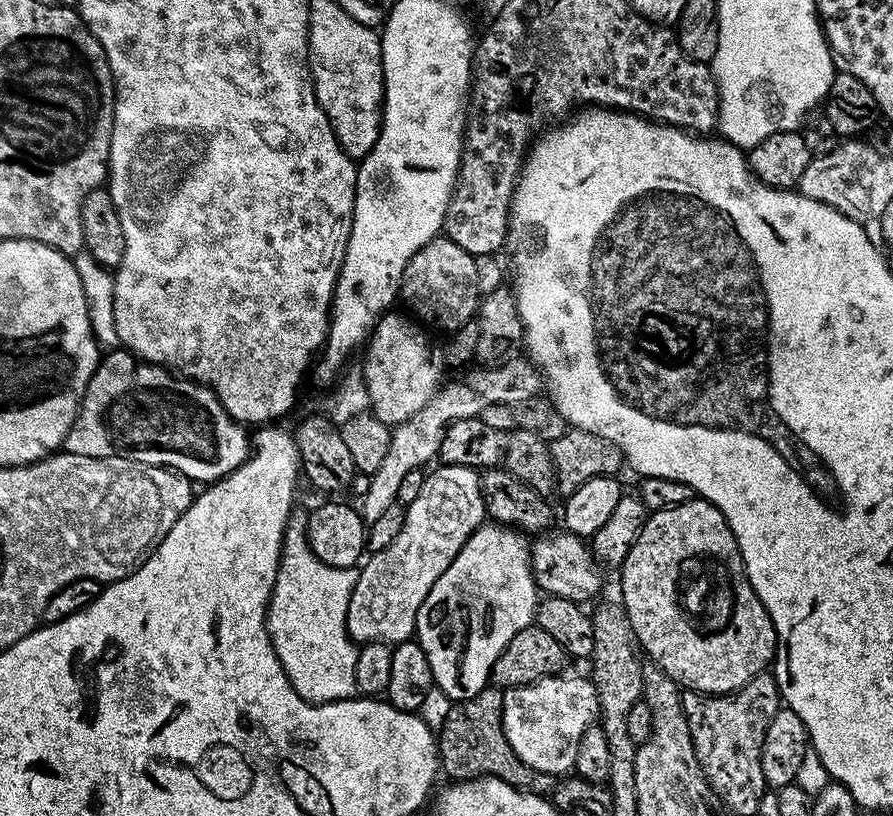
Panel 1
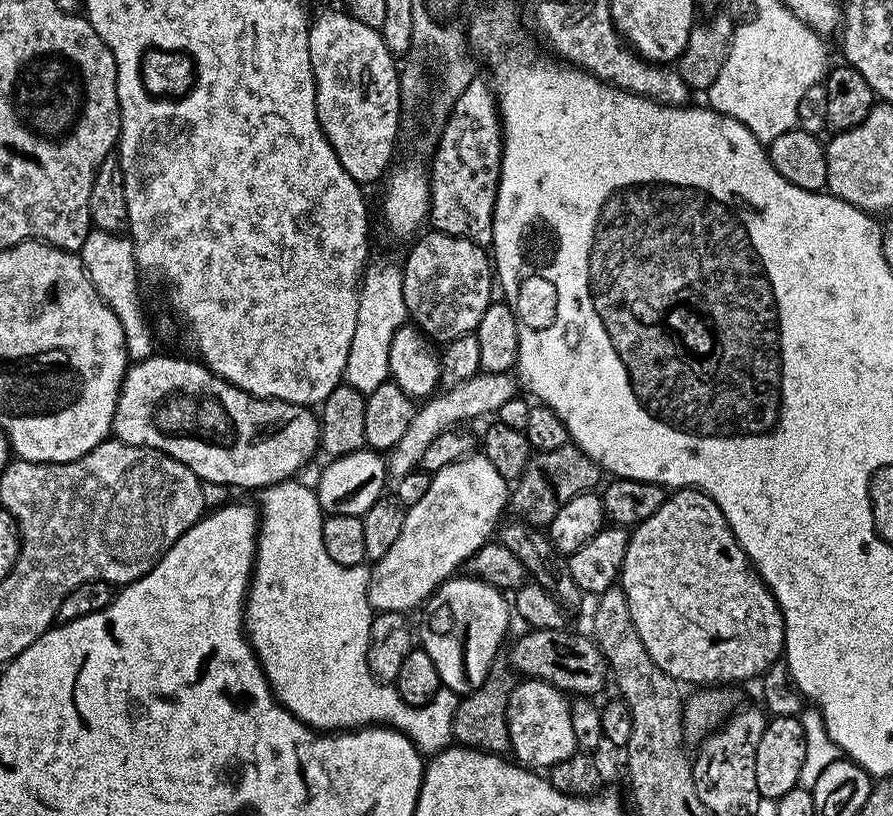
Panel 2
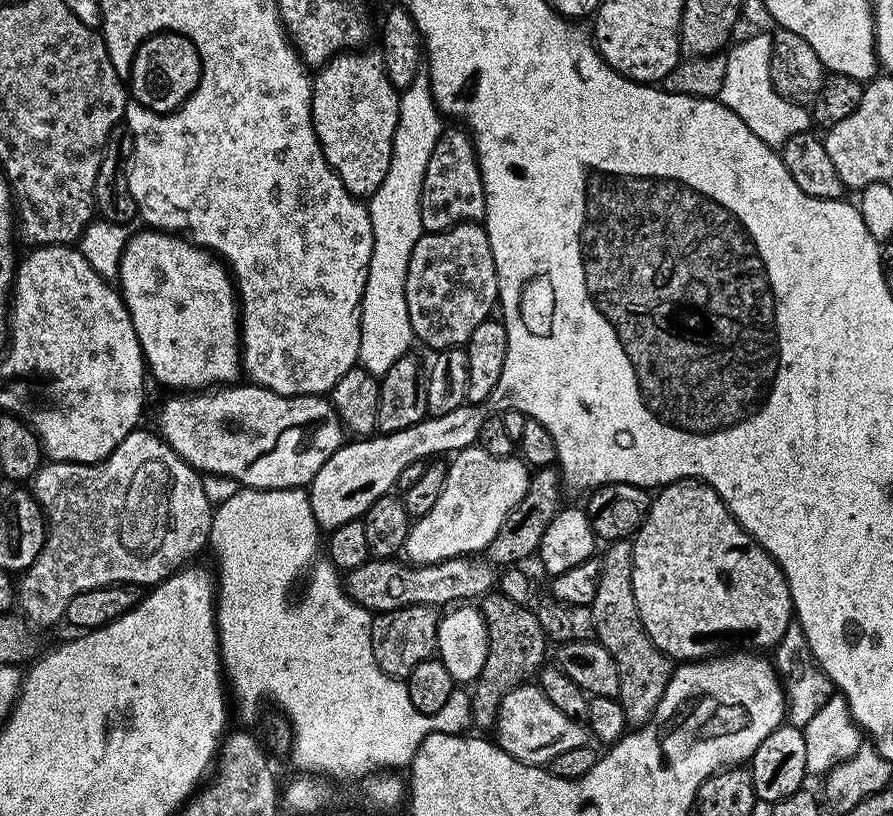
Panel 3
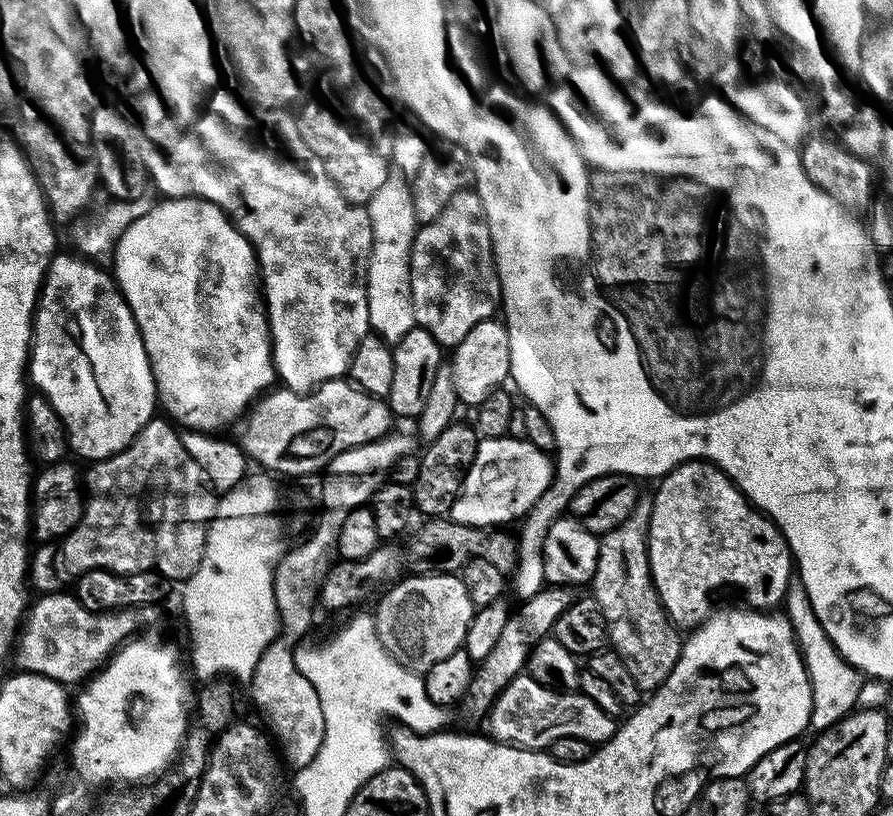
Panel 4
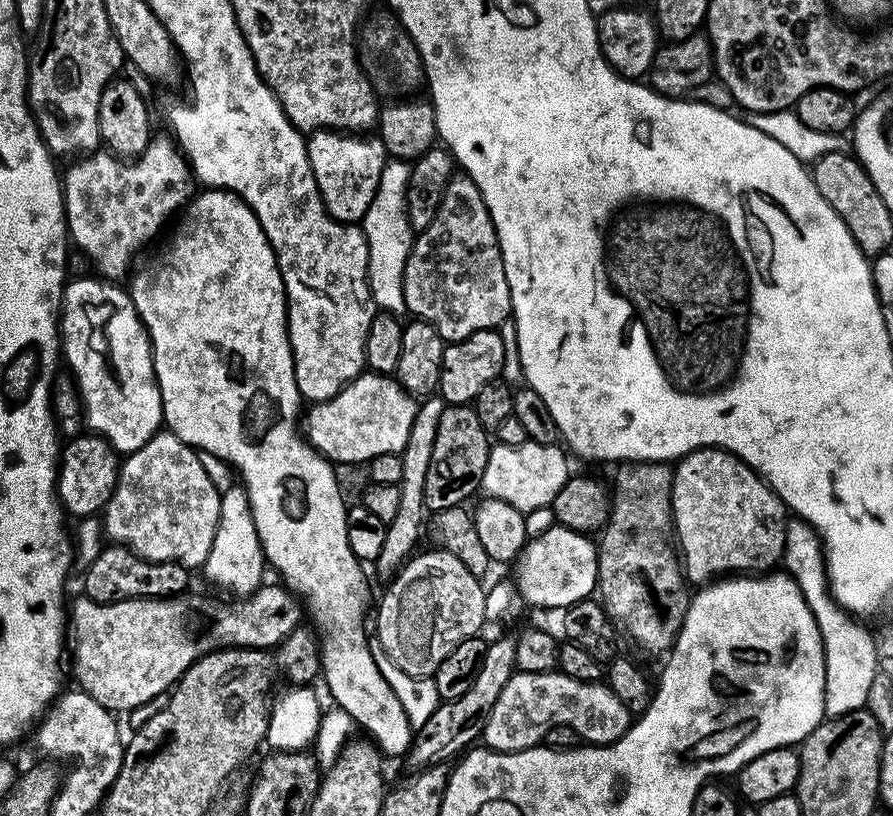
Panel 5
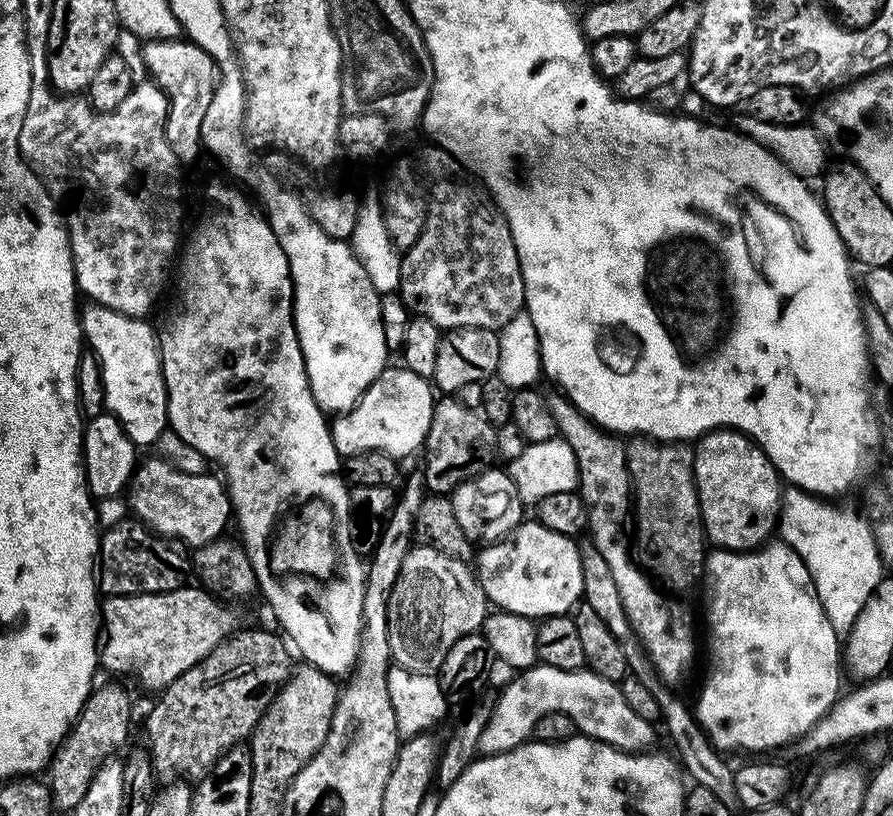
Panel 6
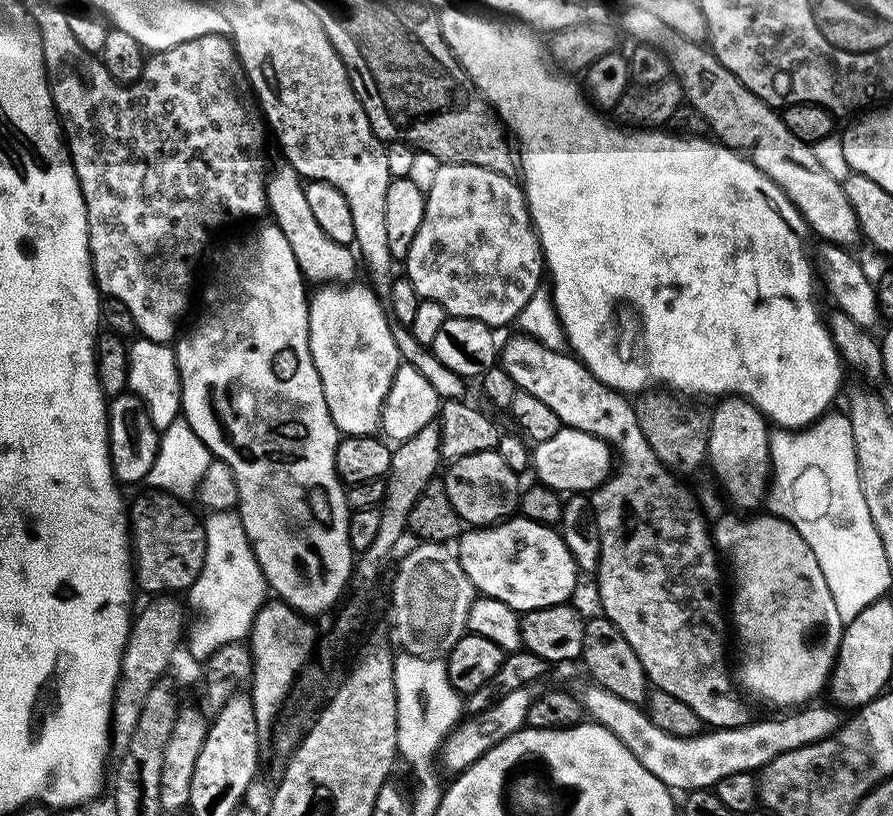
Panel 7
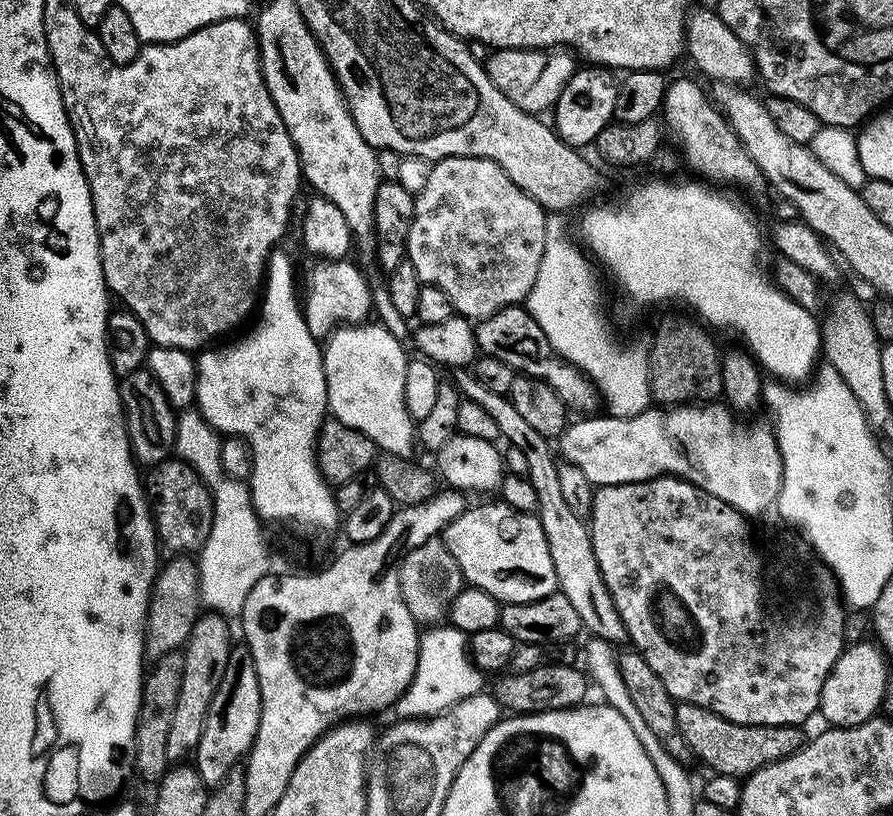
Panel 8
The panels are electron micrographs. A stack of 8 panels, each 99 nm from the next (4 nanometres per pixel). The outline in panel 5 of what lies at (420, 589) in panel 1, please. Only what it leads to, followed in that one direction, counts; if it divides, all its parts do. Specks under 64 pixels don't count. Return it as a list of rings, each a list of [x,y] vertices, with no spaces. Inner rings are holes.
[[[496,442],[492,444],[480,487],[485,497],[506,502],[525,514],[537,512],[539,508],[549,507],[558,490],[568,481],[567,459],[565,449],[556,444],[529,442],[522,446],[506,446]]]

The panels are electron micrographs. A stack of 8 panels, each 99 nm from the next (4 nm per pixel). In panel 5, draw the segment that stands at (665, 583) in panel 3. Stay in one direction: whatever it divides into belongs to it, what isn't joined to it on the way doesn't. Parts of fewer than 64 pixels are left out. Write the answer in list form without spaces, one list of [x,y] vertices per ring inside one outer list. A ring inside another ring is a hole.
[[[699,448],[680,457],[672,473],[674,544],[689,585],[704,586],[729,574],[768,574],[783,561],[790,535],[780,495],[737,456],[722,448]]]

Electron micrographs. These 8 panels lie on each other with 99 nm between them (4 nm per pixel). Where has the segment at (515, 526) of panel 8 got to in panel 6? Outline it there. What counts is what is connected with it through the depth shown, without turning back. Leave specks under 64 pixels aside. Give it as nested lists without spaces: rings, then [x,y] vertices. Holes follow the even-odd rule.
[[[543,526],[535,527],[528,529],[525,527],[515,538],[497,540],[481,547],[484,549],[481,552],[479,549],[475,557],[474,572],[480,581],[480,589],[493,605],[496,604],[497,609],[529,618],[563,616],[571,613],[581,603],[584,596],[581,549],[571,536],[564,536],[560,532]]]

